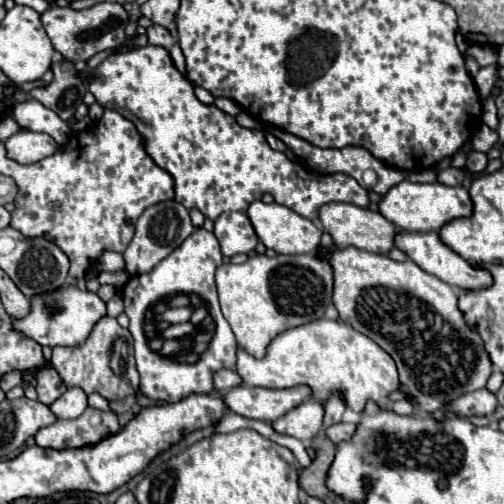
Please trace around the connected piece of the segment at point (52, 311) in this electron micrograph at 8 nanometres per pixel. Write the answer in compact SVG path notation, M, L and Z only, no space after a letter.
M62 286L56 292L34 296L32 310L26 318L14 320L14 328L30 336L42 346L74 346L82 344L86 336L92 332L96 322L106 316L106 304L88 290L78 290L76 286Z

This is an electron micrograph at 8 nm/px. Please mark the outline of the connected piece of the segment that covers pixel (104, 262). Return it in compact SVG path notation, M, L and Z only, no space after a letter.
M104 250L102 256L98 258L98 270L106 270L106 272L122 272L124 270L124 256L120 252L110 252Z

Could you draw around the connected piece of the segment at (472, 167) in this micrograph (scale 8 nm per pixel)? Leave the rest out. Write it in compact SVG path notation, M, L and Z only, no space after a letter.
M470 152L468 160L466 160L466 170L472 172L472 174L482 174L486 170L486 164L488 164L486 154L482 154L482 152Z

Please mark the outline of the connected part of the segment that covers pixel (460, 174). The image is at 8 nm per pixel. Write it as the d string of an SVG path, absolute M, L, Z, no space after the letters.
M446 168L446 170L442 170L442 172L438 174L438 180L440 180L442 184L446 184L446 186L458 186L458 184L462 184L464 176L466 176L466 172L464 172L464 170Z

